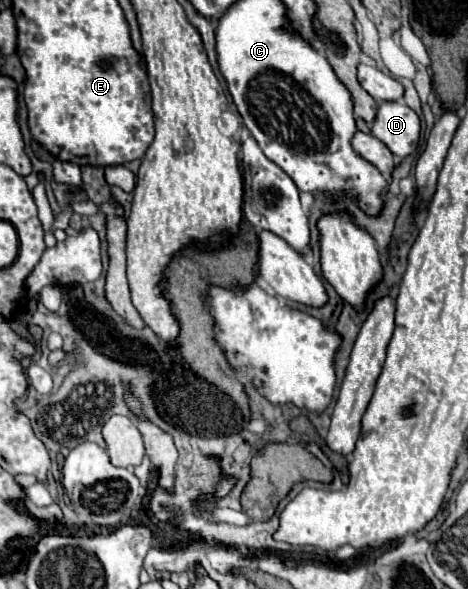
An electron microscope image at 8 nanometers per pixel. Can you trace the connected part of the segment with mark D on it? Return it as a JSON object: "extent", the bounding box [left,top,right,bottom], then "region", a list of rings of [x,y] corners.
{"extent":[370,101,420,157],"region":[[[384,101],[378,103],[370,133],[396,157],[406,157],[418,145],[420,119],[404,101]]]}

